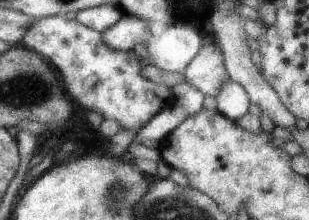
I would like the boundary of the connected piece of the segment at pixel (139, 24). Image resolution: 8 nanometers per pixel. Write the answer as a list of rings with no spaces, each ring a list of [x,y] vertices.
[[[122,16],[101,33],[104,43],[115,50],[133,50],[137,42],[147,42],[157,28],[147,28],[147,20],[136,16]]]

